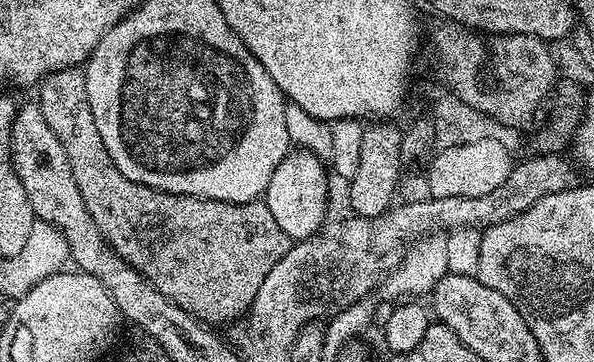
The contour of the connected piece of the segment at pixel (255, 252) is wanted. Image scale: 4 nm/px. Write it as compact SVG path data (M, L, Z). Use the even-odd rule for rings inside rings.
M78 66L63 67L44 75L37 90L41 113L45 121L49 121L49 129L57 133L57 141L61 141L65 148L65 157L69 157L69 166L73 169L73 181L77 181L77 189L81 189L81 201L85 201L89 217L93 217L97 229L101 229L107 244L126 263L133 265L133 269L141 272L163 296L204 324L242 320L253 305L266 274L285 257L293 244L284 229L277 225L267 204L263 201L230 203L174 195L129 181L129 177L117 169L113 157L109 157L109 149L105 149L105 141L101 141L101 133L97 133L97 121L93 121L93 109L89 105L87 76Z

